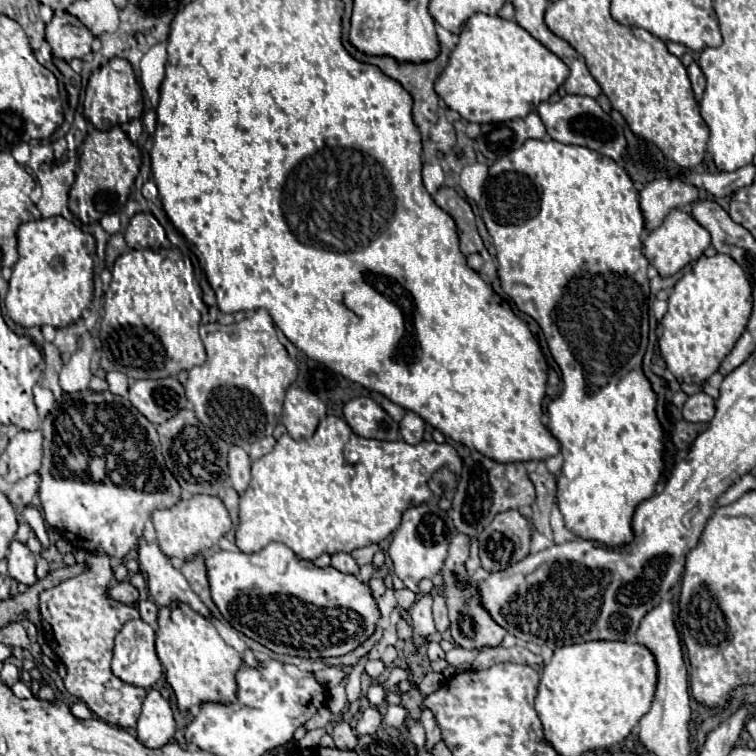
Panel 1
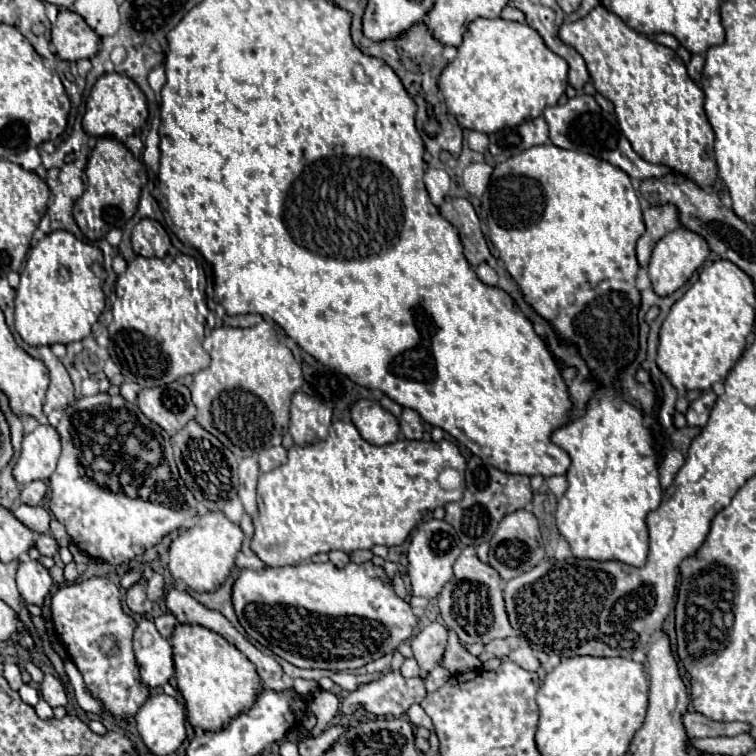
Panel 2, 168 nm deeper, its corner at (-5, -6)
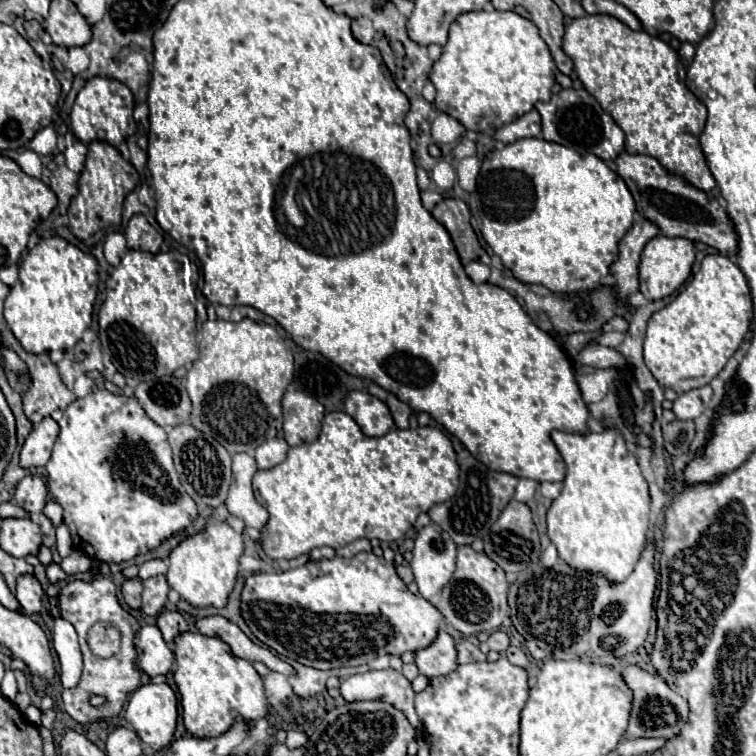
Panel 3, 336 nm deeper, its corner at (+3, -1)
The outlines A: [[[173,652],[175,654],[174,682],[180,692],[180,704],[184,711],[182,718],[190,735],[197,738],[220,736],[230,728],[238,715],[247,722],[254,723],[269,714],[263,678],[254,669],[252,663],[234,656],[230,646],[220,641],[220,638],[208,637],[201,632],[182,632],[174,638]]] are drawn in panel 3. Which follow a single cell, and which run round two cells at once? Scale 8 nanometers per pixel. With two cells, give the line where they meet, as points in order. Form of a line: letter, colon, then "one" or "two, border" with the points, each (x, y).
A: one

